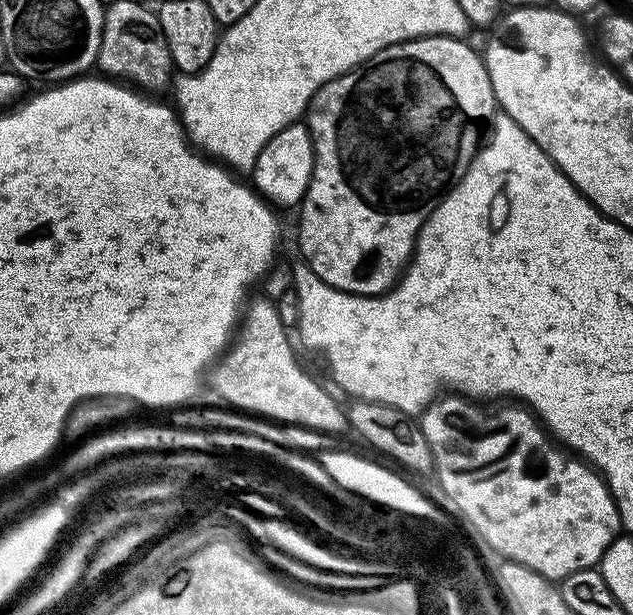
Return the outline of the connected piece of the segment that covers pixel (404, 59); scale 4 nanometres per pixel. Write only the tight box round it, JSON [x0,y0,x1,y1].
[298,37,496,297]

